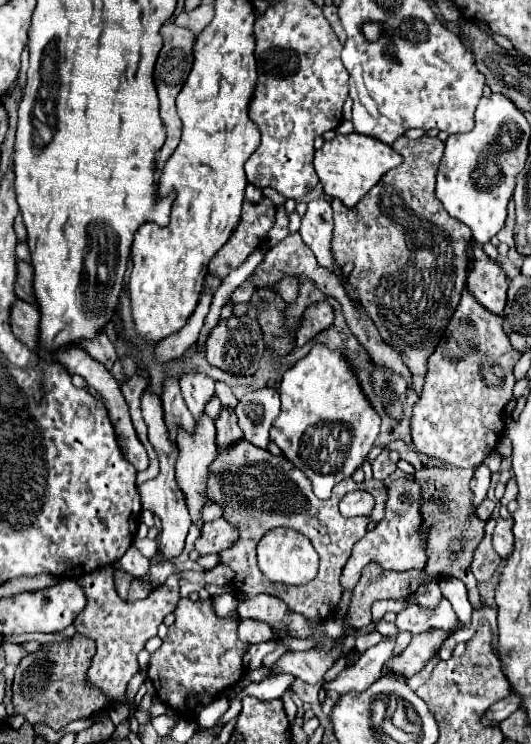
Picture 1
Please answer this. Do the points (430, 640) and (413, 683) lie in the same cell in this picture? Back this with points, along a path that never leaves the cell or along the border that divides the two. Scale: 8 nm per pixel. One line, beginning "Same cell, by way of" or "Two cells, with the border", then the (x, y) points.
Two cells, with the border (406, 680), (413, 677), (415, 674), (419, 673), (434, 657), (434, 654), (438, 652)

